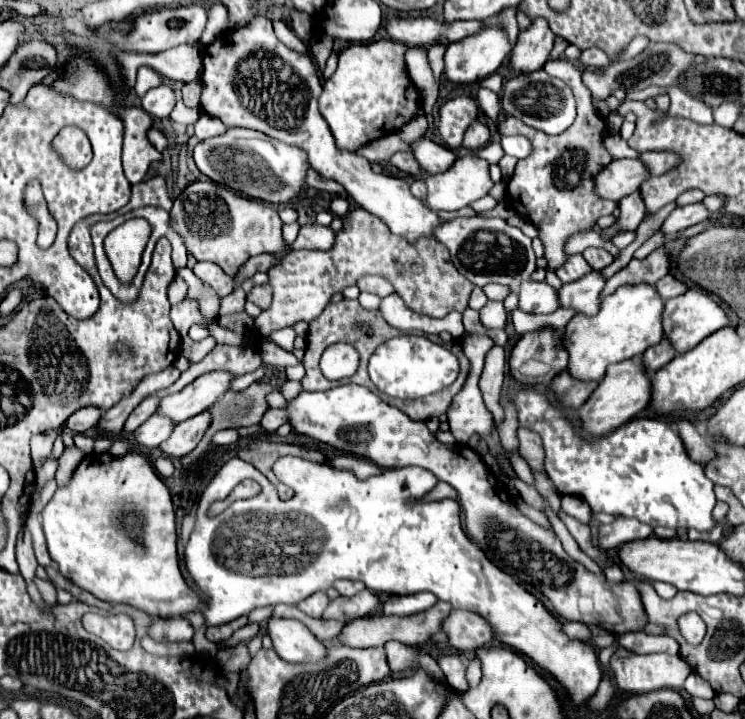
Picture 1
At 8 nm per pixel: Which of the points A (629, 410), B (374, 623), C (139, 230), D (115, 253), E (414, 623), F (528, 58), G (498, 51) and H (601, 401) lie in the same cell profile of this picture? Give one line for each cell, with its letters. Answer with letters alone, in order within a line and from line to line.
A H
B E
C D
F
G

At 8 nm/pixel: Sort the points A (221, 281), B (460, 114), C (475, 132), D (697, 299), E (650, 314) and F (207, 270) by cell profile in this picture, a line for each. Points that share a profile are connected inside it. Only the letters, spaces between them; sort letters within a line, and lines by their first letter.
A F
B
C
D
E

